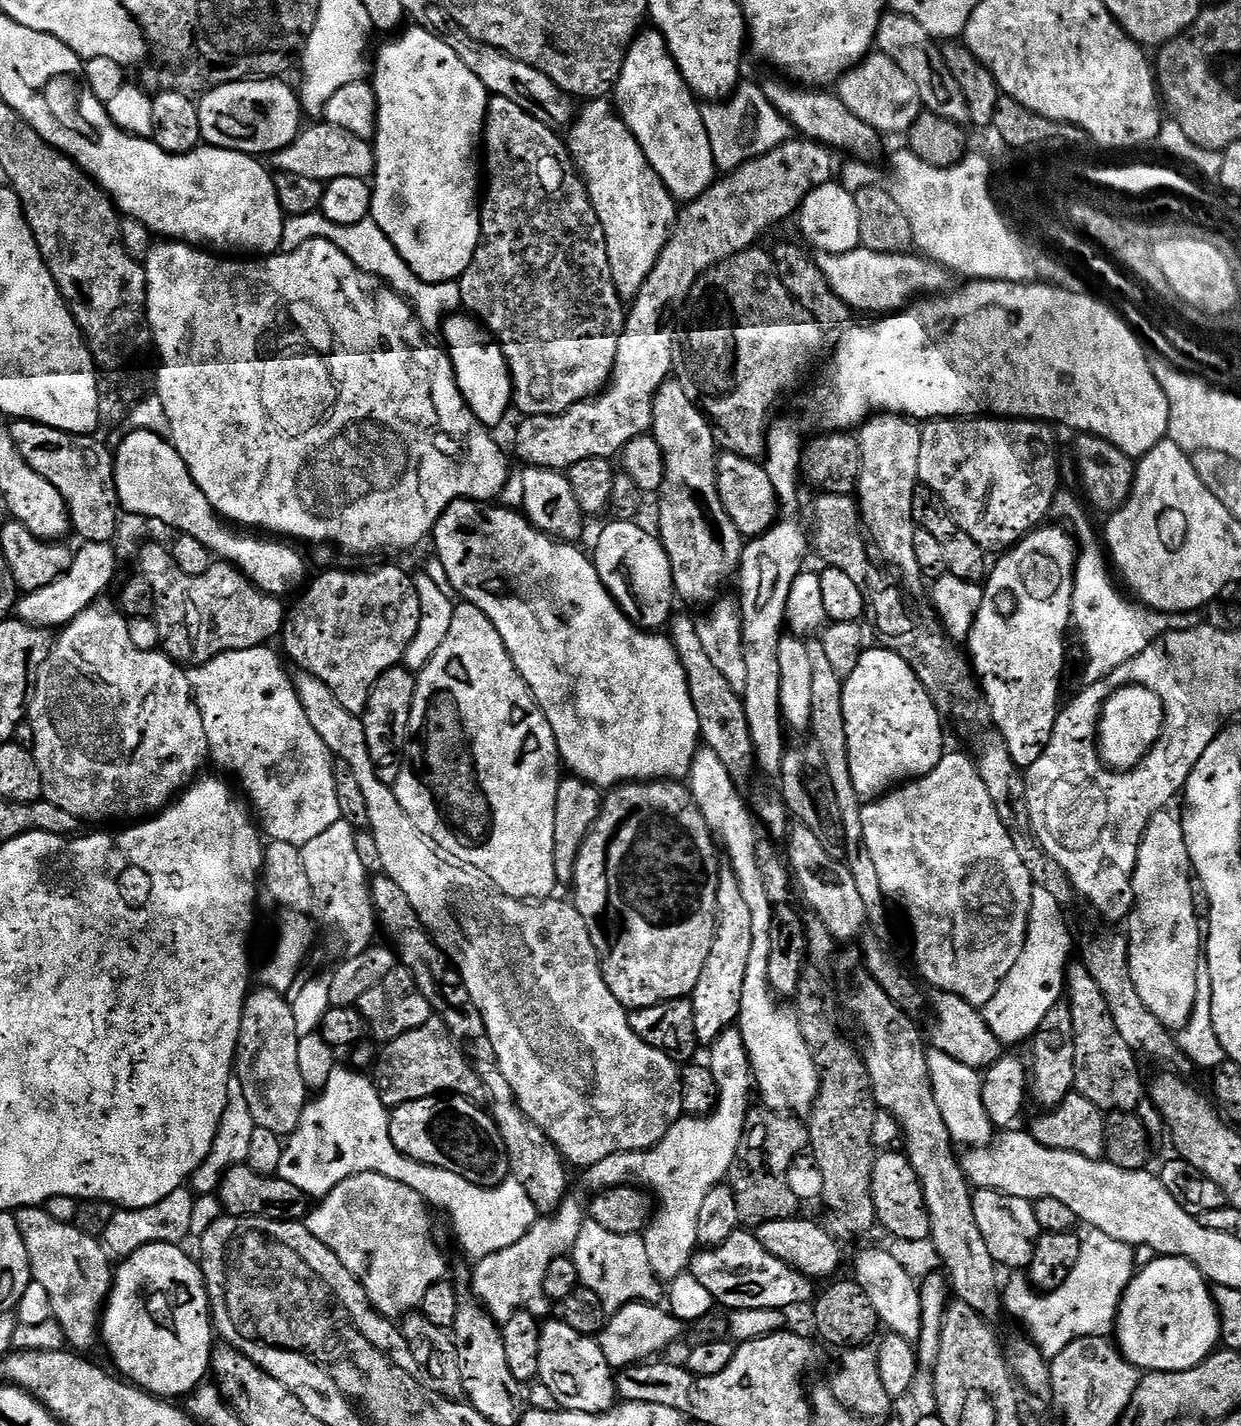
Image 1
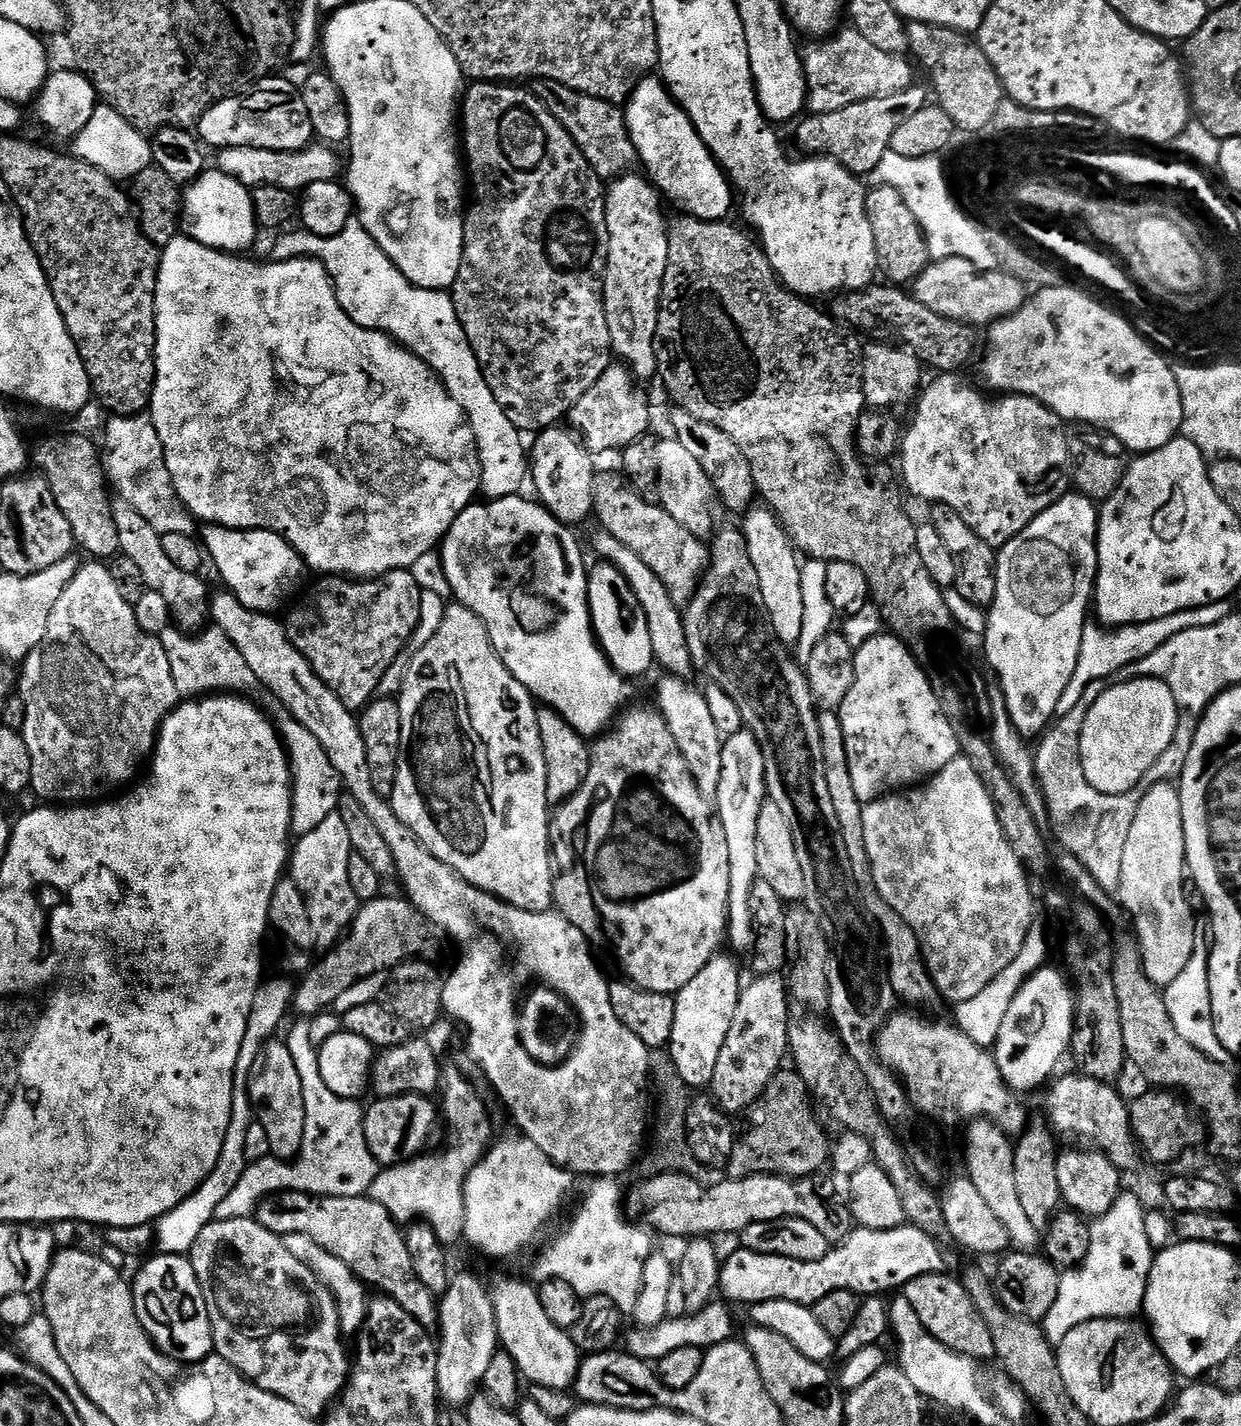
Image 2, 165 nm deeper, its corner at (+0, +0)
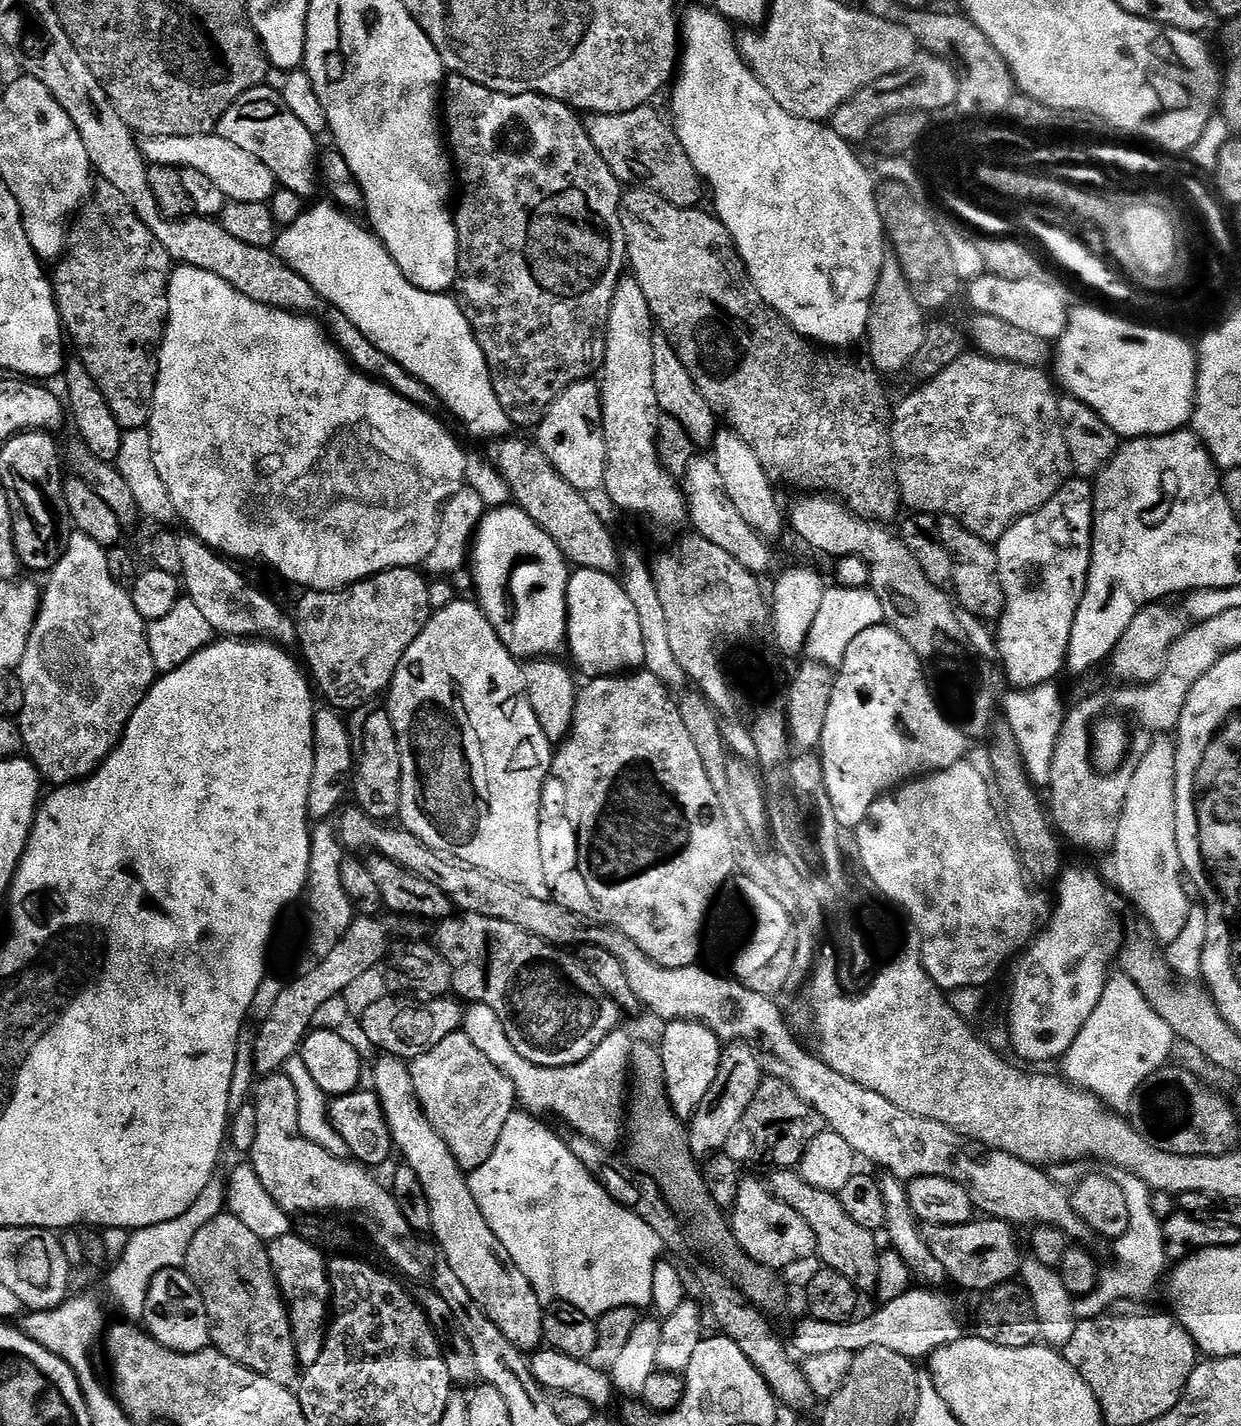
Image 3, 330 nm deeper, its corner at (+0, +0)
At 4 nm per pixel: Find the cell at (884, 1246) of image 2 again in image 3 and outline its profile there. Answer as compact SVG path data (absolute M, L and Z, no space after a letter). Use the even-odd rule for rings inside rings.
M973 1218L966 1224L938 1224L927 1229L928 1245L942 1262L944 1275L968 1292L987 1294L999 1284L1007 1284L1019 1273L1022 1253L1016 1245L1013 1225L1005 1220Z

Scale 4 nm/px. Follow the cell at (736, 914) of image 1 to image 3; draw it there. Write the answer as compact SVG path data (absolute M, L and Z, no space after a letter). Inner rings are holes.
M674 1020L663 1025L664 1033L658 1039L658 1047L665 1067L665 1086L668 1089L670 1106L674 1114L683 1122L691 1120L692 1115L702 1106L702 1098L706 1098L706 1090L714 1086L714 1078L718 1078L718 1066L722 1055L722 1042L704 1024L696 1020Z

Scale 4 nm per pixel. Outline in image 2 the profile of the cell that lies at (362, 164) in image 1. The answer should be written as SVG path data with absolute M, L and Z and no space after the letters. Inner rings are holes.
M313 142L297 152L279 152L261 148L225 148L219 153L219 171L238 178L247 188L278 186L282 190L300 194L314 186L314 182L330 182L342 172L342 160L336 157L337 149L323 142Z

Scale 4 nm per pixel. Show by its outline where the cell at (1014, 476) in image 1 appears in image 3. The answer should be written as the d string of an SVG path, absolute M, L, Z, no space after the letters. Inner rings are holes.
M965 354L965 355L963 355L963 356L959 356L959 357L958 357L958 358L957 358L957 360L955 360L955 361L954 361L954 362L950 362L950 366L946 366L946 370L942 370L942 374L938 374L938 375L937 375L937 376L935 376L935 377L934 377L934 378L933 378L933 380L927 380L927 382L925 382L925 384L921 384L921 385L919 385L919 386L916 386L916 387L913 387L913 388L912 388L912 389L911 389L911 390L912 390L912 391L913 391L913 392L912 392L912 393L910 393L910 394L909 394L909 396L904 396L904 397L902 397L902 398L901 398L901 400L900 400L900 405L898 405L898 406L897 406L897 408L896 408L896 405L895 405L895 408L894 408L894 411L893 411L893 412L892 412L892 413L891 413L891 416L890 416L890 423L891 423L891 426L892 426L892 455L893 455L893 457L894 457L894 471L895 471L895 474L896 474L896 485L897 485L897 486L899 486L899 488L900 488L900 499L901 499L901 501L902 501L902 504L903 504L903 507L904 507L904 508L905 508L905 509L908 509L908 510L911 510L911 511L912 511L912 512L913 512L913 513L916 513L916 514L935 514L935 515L936 515L936 516L937 516L937 517L942 517L942 516L948 516L948 517L950 517L950 519L952 519L952 520L956 520L956 521L957 521L957 522L959 522L959 523L960 523L960 525L961 525L961 526L962 526L962 527L964 527L964 528L965 528L965 529L966 529L966 530L970 530L970 531L971 531L971 532L973 532L973 533L974 533L974 534L978 534L978 538L982 538L982 539L983 539L983 540L987 540L987 541L989 541L989 542L999 542L999 541L1000 541L1000 539L1002 539L1002 538L1003 538L1003 536L1004 536L1004 535L1005 535L1005 534L1006 534L1006 530L1010 530L1010 529L1011 529L1011 528L1012 528L1012 526L1013 526L1013 524L1016 524L1016 523L1018 523L1018 521L1019 521L1019 520L1021 520L1021 518L1023 518L1023 517L1024 517L1024 516L1029 516L1029 515L1030 515L1030 514L1031 514L1031 513L1032 513L1032 512L1035 512L1035 511L1036 511L1036 509L1038 509L1038 508L1040 508L1040 507L1042 507L1042 506L1043 506L1043 504L1045 504L1045 503L1046 503L1046 502L1050 502L1050 498L1054 498L1054 497L1055 497L1055 496L1056 496L1056 494L1057 494L1057 492L1059 492L1059 491L1060 491L1060 489L1061 489L1061 488L1063 488L1063 486L1064 486L1064 484L1065 484L1065 483L1066 483L1066 482L1067 482L1067 481L1068 481L1068 479L1069 479L1069 478L1070 478L1070 465L1069 465L1069 462L1068 462L1068 451L1067 451L1067 450L1066 450L1066 442L1065 442L1065 441L1064 441L1064 439L1063 439L1063 438L1062 438L1062 430L1061 430L1061 429L1060 429L1060 400L1059 400L1059 399L1058 399L1058 395L1057 395L1057 396L1056 396L1056 392L1057 392L1057 389L1056 389L1056 388L1055 388L1055 387L1054 387L1054 384L1053 384L1053 381L1052 381L1052 380L1051 380L1051 379L1050 379L1050 376L1049 376L1049 380L1050 380L1050 381L1048 381L1048 376L1047 376L1047 374L1046 374L1046 373L1047 373L1047 371L1044 371L1044 370L1041 370L1041 369L1038 369L1038 368L1027 368L1027 367L1026 367L1026 366L1018 366L1018 365L1017 365L1017 364L1011 364L1011 363L1010 363L1010 362L1002 362L1002 361L1001 361L1001 360L994 360L994 359L992 359L992 358L990 358L990 357L989 357L989 356L981 356L981 355L979 355L979 354Z

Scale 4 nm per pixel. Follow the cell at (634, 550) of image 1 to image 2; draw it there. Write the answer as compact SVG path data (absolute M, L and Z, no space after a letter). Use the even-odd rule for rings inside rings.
M596 562L588 573L588 609L592 615L592 630L596 633L600 649L615 672L625 678L644 676L654 668L652 655L654 646L650 646L650 626L646 626L646 614L630 590L630 582L615 566L607 562Z

